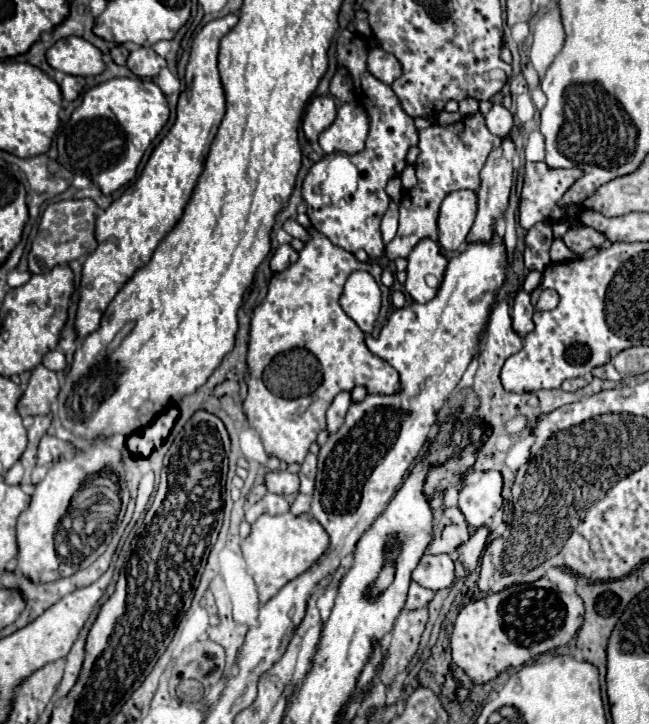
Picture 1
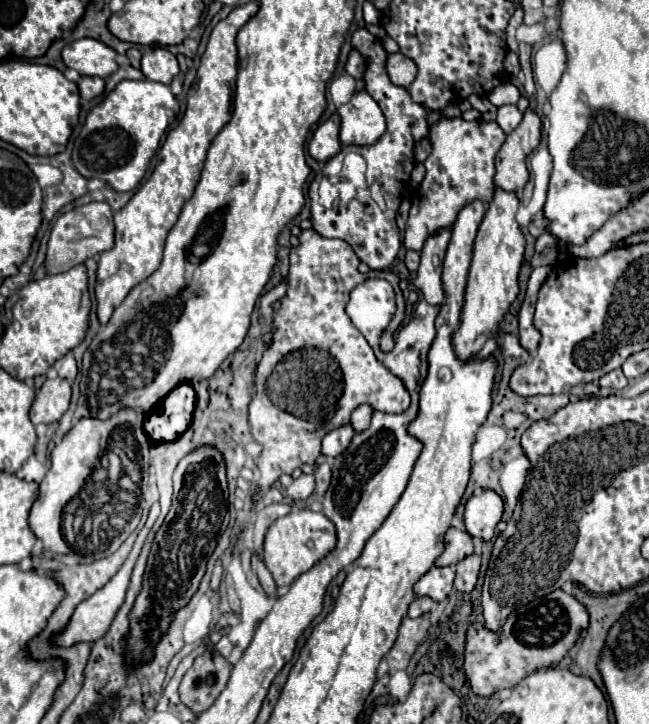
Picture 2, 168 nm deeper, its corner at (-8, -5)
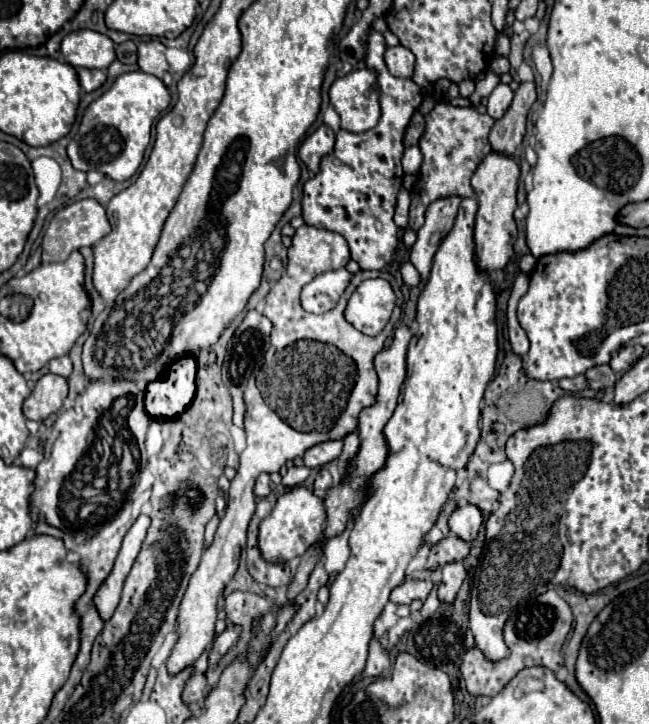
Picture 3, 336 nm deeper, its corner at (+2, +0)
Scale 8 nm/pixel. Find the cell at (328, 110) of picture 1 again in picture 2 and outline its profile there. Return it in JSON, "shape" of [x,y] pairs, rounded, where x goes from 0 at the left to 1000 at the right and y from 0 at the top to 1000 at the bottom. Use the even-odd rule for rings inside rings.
{"shape":[[[515,156],[481,186],[481,195],[475,200],[475,211],[481,214],[481,220],[487,220],[490,225],[502,225],[508,217],[524,211],[527,198],[521,184],[524,184],[524,162],[521,156]]]}

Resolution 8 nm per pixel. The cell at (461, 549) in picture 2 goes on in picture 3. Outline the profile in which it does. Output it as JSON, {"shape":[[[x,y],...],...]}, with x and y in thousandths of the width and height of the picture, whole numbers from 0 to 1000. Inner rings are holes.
{"shape":[[[690,738],[687,743],[681,743],[678,749],[663,754],[656,785],[659,787],[672,787],[672,785],[681,785],[690,776],[715,773],[721,768],[721,762],[724,762],[724,751],[721,749],[715,749],[712,743],[706,743],[700,738]]]}

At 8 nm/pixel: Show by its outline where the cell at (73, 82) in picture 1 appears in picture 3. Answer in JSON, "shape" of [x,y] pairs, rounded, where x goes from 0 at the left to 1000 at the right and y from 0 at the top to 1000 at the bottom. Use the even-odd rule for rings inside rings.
{"shape":[[[120,94],[120,110],[123,110],[123,119],[133,124],[133,127],[142,127],[148,124],[151,119],[160,116],[163,110],[163,102],[157,97],[139,97],[139,94]]]}

